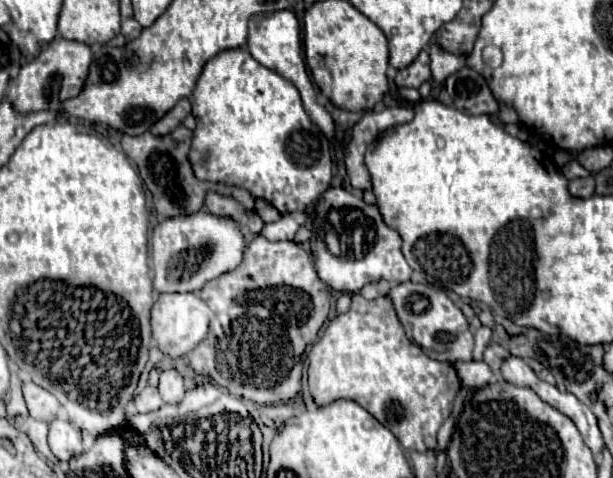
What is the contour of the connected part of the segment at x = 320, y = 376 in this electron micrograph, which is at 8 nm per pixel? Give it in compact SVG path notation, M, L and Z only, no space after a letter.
M352 294L350 310L338 314L328 324L324 336L312 346L308 354L308 386L318 406L326 406L338 398L354 400L382 426L386 426L406 450L426 452L436 448L436 434L440 424L444 424L444 420L452 414L454 398L460 390L460 380L452 364L428 358L416 344L406 338L404 326L398 320L394 304L388 296L366 300L360 294Z

